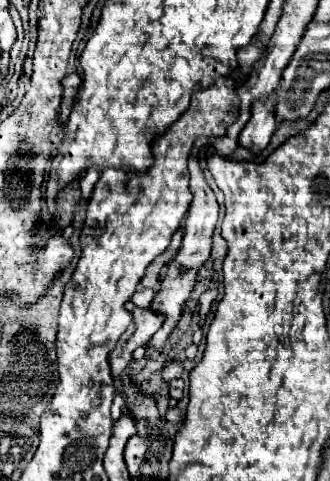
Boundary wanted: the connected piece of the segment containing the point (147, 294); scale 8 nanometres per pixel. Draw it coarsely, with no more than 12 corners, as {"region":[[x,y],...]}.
{"region":[[142,285],[132,295],[132,303],[140,309],[148,309],[154,291]]}

